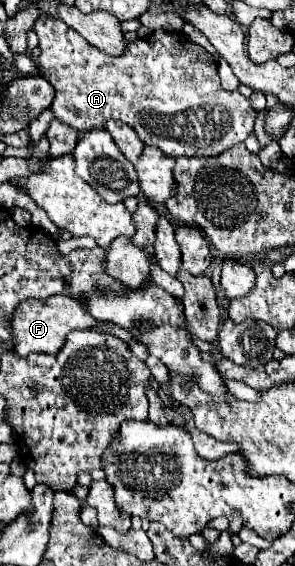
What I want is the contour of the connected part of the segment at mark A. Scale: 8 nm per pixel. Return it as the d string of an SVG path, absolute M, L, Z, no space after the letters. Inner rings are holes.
M40 16L34 24L34 32L38 34L38 72L54 86L56 98L50 106L56 120L80 130L88 132L90 128L104 128L106 120L120 120L130 124L138 138L166 152L170 158L180 156L218 156L232 146L242 144L254 130L256 112L250 106L248 98L240 92L228 92L220 86L218 64L212 54L208 54L202 46L190 42L186 34L170 34L164 30L156 30L146 38L138 38L128 44L126 56L110 58L98 48L90 46L74 28L66 26L62 20L52 16Z

